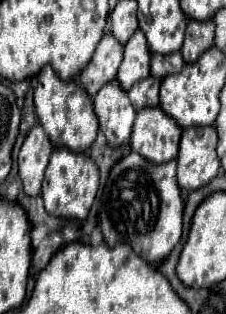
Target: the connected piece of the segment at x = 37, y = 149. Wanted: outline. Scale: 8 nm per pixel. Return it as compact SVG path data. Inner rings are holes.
M34 125L18 155L18 171L26 195L30 197L40 195L44 169L48 165L50 153L52 153L52 143L48 135L44 133L42 125Z

